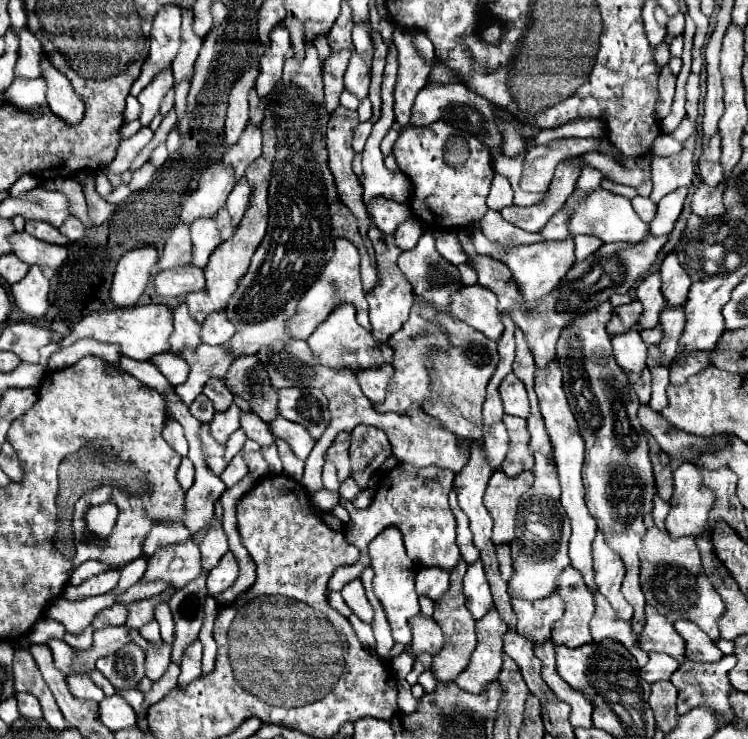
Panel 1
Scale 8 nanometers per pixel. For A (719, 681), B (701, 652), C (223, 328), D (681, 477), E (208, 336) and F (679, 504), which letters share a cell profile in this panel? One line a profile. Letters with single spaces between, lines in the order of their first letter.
A
B
C E
D F

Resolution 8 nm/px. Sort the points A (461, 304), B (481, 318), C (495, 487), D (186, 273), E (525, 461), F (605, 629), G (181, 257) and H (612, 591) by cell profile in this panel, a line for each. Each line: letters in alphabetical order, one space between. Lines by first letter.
A B
C
D
E
F
G
H

